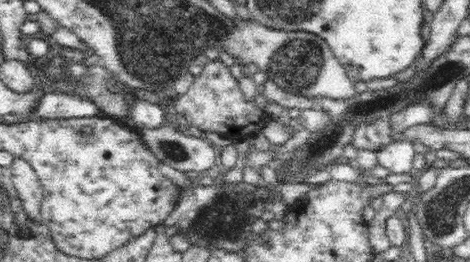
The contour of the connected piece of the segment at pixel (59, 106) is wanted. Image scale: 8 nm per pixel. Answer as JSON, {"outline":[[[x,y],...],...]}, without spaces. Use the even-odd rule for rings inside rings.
{"outline":[[[55,92],[44,99],[38,118],[92,118],[100,114],[100,109],[91,100],[77,94]]]}

